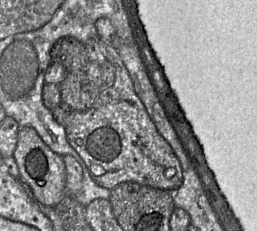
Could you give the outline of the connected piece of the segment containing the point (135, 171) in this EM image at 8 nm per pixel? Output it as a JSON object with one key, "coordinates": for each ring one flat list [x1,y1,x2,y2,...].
{"coordinates":[[102,41,102,51,115,68,114,82,101,88,91,108,71,111,64,124,68,143,82,158,92,180,100,187,112,190,121,183,134,182,167,191,178,190,183,182,183,173,177,156,159,134,135,93,117,50]]}

